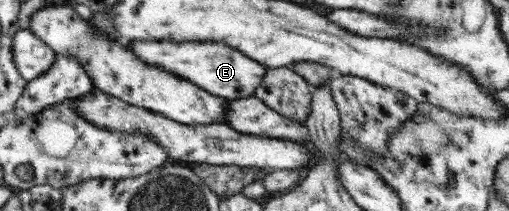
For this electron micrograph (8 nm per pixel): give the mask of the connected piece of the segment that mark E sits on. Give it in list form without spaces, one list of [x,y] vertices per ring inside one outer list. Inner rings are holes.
[[[117,38],[117,41],[130,47],[146,64],[163,68],[207,93],[226,100],[253,96],[254,89],[261,83],[266,72],[264,65],[219,42],[127,41],[125,38]]]

